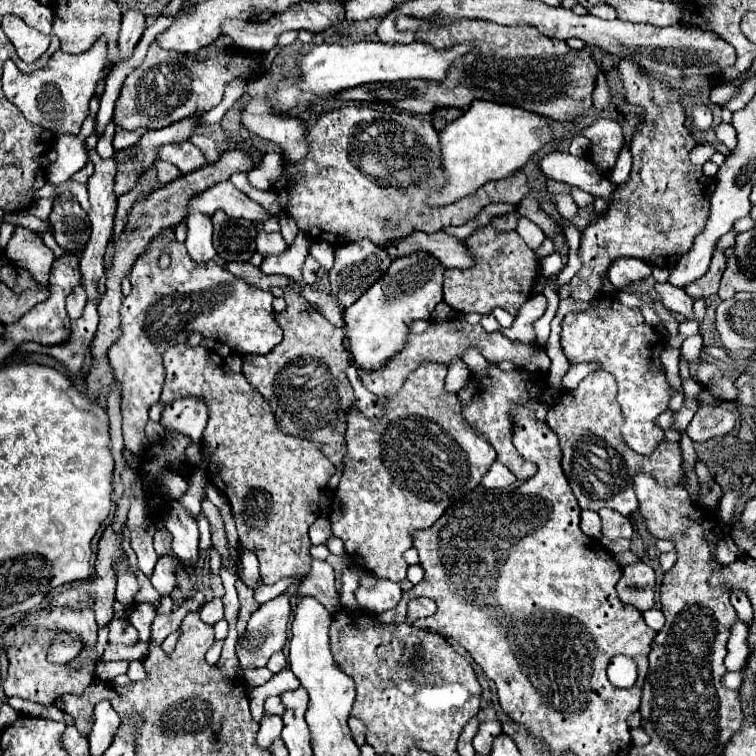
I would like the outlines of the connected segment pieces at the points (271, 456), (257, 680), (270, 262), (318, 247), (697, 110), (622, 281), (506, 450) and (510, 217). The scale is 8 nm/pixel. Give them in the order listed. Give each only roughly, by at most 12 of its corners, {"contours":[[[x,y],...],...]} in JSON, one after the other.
{"contours":[[[164,352],[208,406],[208,480],[262,582],[308,574],[334,464],[216,352]],[[268,668],[243,670],[250,686],[262,686],[272,678]],[[298,234],[284,254],[264,258],[264,274],[290,276],[300,286],[310,240]],[[314,242],[310,254],[324,270],[332,268],[334,246],[330,242]],[[696,104],[692,122],[698,130],[708,130],[712,112],[706,104]],[[620,258],[608,280],[616,290],[652,274],[650,264]],[[502,372],[472,376],[458,392],[464,420],[484,434],[518,480],[536,474],[512,446],[514,404],[540,420],[546,382]],[[518,212],[494,218],[496,230],[514,230]]]}

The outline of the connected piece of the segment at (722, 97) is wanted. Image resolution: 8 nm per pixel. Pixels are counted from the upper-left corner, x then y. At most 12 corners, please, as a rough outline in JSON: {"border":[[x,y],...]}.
{"border":[[739,78],[726,85],[714,86],[708,100],[714,104],[726,102],[738,94],[746,78]]}

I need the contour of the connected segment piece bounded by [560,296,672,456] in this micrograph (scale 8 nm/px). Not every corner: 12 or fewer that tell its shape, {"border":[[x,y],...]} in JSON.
{"border":[[616,298],[562,320],[562,352],[618,378],[622,436],[638,454],[672,388],[664,338]]}

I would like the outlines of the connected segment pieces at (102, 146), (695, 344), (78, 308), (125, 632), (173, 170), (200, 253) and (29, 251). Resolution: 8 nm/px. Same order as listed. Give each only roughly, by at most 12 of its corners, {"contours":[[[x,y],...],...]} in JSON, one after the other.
{"contours":[[[111,121],[97,143],[96,151],[104,159],[113,158],[112,145],[116,125]],[[702,336],[682,342],[680,360],[692,364],[702,354]],[[76,286],[66,298],[70,320],[80,318],[86,292]],[[112,618],[110,644],[132,646],[138,630],[128,618]],[[156,160],[158,186],[182,174],[174,165]],[[188,214],[186,248],[192,260],[216,256],[212,222],[206,214]],[[16,226],[4,254],[48,284],[54,254],[40,234]]]}

